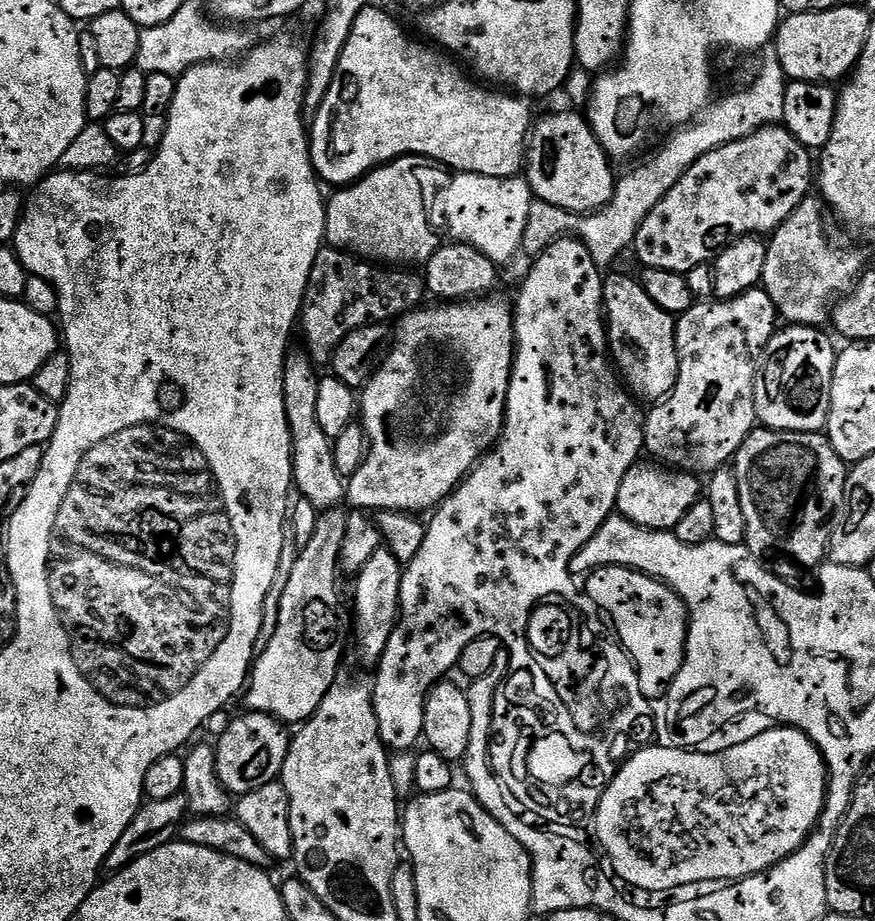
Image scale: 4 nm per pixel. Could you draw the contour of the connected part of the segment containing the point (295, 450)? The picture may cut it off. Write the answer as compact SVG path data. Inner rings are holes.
M289 351L284 361L284 401L286 418L292 435L292 479L299 495L313 504L317 510L343 505L346 500L346 480L334 466L334 441L318 423L318 386L320 376L317 365L307 351Z

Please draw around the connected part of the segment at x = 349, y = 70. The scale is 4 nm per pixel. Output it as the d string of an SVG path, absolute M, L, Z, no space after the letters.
M375 6L364 8L362 14L358 14L358 18L354 18L354 30L350 30L350 38L346 38L346 46L342 50L342 58L338 58L338 70L334 74L334 82L330 82L330 90L326 90L326 98L322 102L322 106L310 120L312 166L315 168L316 175L319 179L325 180L335 186L355 184L367 172L371 172L374 168L379 168L381 164L388 164L392 160L397 160L400 156L411 155L421 157L428 162L437 160L438 163L445 164L448 168L453 168L451 171L456 174L473 172L474 174L489 176L490 178L506 180L509 176L520 176L523 173L528 133L532 131L532 125L534 123L532 108L528 105L531 103L519 95L509 94L504 90L489 90L479 83L476 83L477 85L471 84L464 77L465 69L459 63L453 62L447 55L437 51L435 47L429 46L427 43L424 44L419 44L418 41L411 40L404 33L403 26L390 13L383 12L382 9L375 8Z

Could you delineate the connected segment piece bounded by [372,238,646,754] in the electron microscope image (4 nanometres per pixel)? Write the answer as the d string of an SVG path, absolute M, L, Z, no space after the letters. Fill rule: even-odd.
M561 238L555 240L548 249L546 249L540 256L535 257L531 261L532 269L528 272L528 277L524 280L524 285L520 288L520 293L517 294L516 300L514 299L514 323L516 326L516 356L512 360L512 377L510 378L510 386L508 387L508 397L506 398L506 410L504 411L504 432L501 434L500 439L497 440L489 451L485 452L481 456L476 467L465 476L464 481L451 492L445 499L443 504L439 508L435 509L431 513L432 521L427 521L424 529L424 541L422 542L422 550L418 550L418 554L413 558L411 562L404 568L404 577L402 578L402 586L400 587L400 618L396 622L396 629L390 634L390 642L386 642L386 650L380 655L380 662L378 667L375 669L376 672L376 684L374 680L374 691L372 694L372 705L376 711L376 717L378 718L378 730L380 731L380 740L384 744L384 747L389 750L395 750L397 753L404 754L416 743L421 743L424 734L424 705L426 703L426 697L437 684L441 683L445 679L444 676L448 671L455 669L459 665L460 659L462 658L462 650L466 650L466 646L470 646L470 642L474 642L474 638L479 636L497 636L500 639L501 645L507 648L509 652L519 650L524 647L524 644L530 643L530 634L528 633L528 627L530 626L530 618L533 611L536 608L541 607L543 610L550 610L554 607L557 612L564 615L564 596L576 596L576 588L572 588L571 582L568 580L568 572L565 571L564 566L568 562L568 557L572 555L572 552L577 553L578 550L582 550L582 546L586 546L586 542L590 542L590 538L594 538L594 534L598 534L598 530L608 521L608 517L613 515L617 511L616 499L618 498L619 486L622 485L622 480L626 477L626 472L634 467L635 464L641 459L642 453L645 451L644 447L644 421L646 419L645 409L640 409L641 405L634 399L631 391L622 383L621 377L618 375L617 369L614 367L613 361L610 359L608 347L608 329L606 327L606 317L604 314L604 282L605 277L602 275L602 270L598 265L595 264L594 259L590 256L590 251L586 246L577 238Z

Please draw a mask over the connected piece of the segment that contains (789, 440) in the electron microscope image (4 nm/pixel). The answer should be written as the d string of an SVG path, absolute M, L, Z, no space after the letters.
M757 426L737 450L734 471L742 514L746 514L746 546L753 556L765 558L777 552L804 568L819 569L830 552L832 524L829 521L844 505L850 471L849 465L838 458L827 435L775 432Z

